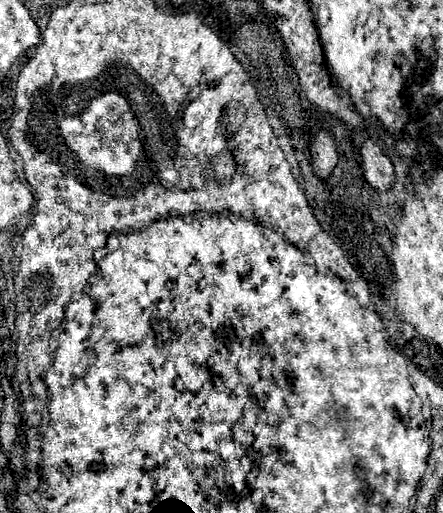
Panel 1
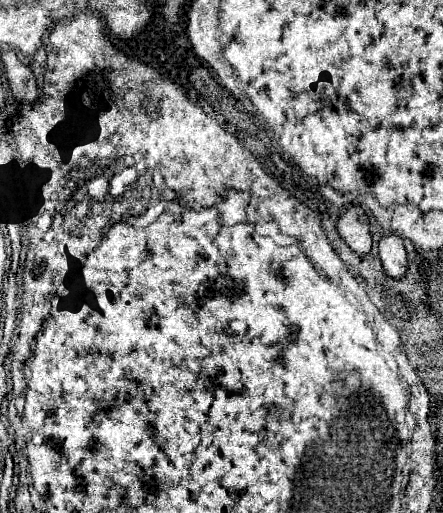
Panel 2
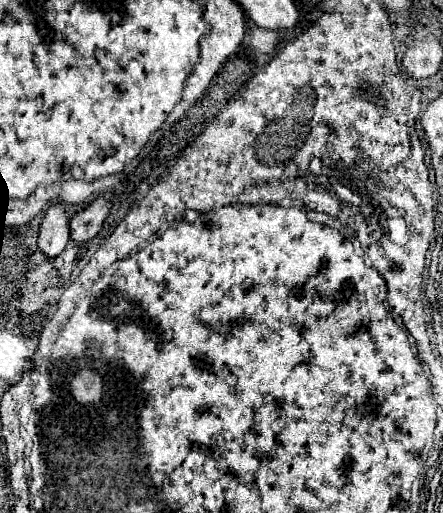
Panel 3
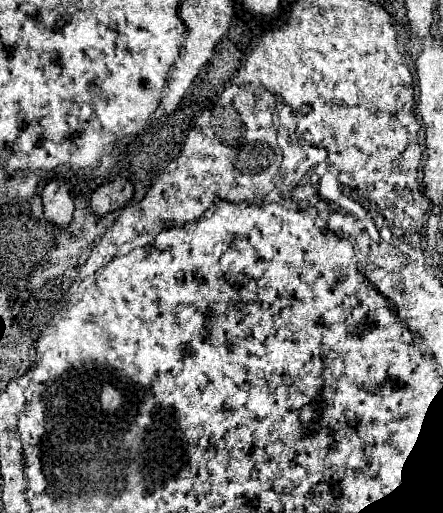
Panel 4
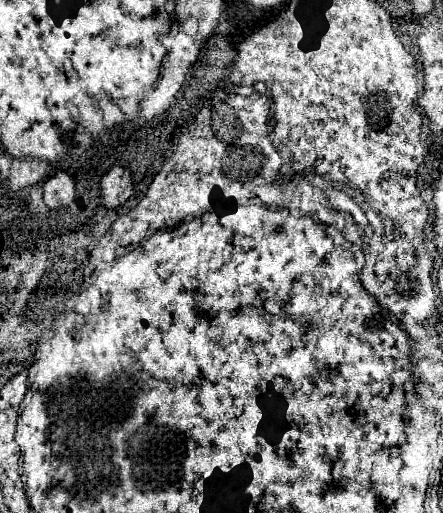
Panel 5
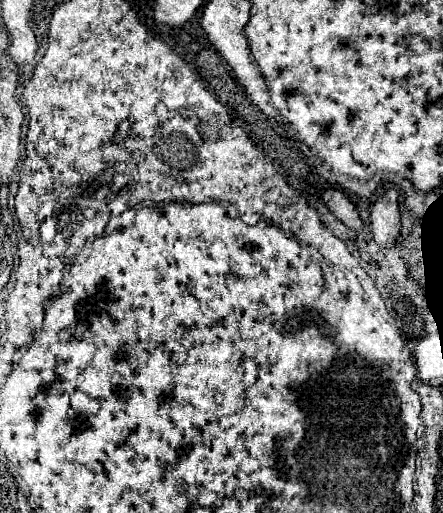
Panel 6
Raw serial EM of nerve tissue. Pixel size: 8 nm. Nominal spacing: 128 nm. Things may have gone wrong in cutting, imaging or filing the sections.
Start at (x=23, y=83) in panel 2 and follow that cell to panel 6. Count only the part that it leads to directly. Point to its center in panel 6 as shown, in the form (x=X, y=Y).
(x=16, y=8)

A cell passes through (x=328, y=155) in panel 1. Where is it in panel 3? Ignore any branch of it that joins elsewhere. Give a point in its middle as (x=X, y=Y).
(x=87, y=224)

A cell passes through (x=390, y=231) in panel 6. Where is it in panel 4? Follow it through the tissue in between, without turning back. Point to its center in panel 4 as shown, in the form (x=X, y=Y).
(x=57, y=208)

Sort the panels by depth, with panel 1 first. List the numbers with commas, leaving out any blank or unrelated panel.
1, 5, 4, 6, 3, 2

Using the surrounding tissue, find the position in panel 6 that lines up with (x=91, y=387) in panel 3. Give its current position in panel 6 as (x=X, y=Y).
(x=351, y=387)

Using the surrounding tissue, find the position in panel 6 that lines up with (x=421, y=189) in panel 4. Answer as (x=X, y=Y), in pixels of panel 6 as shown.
(x=21, y=189)

